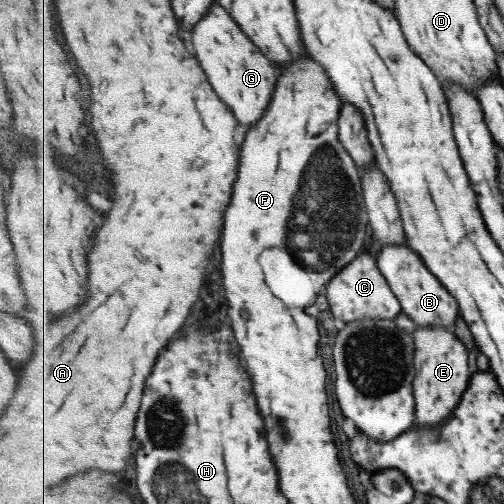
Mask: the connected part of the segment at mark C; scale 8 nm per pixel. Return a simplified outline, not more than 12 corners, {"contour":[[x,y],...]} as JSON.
{"contour":[[360,254],[328,284],[345,324],[395,319],[400,300],[378,260]]}

